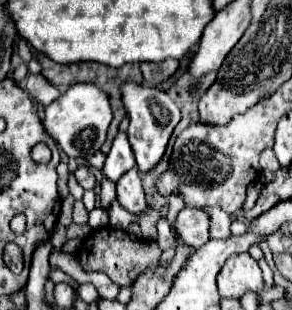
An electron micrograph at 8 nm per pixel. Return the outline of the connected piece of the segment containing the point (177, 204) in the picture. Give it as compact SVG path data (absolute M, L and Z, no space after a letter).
M172 195L169 198L169 207L166 215L166 219L169 221L169 224L171 225L171 229L173 231L173 234L175 235L175 238L180 242L180 238L177 235L177 232L175 231L174 227L174 220L177 217L177 213L185 207L185 203L181 197L178 195Z

